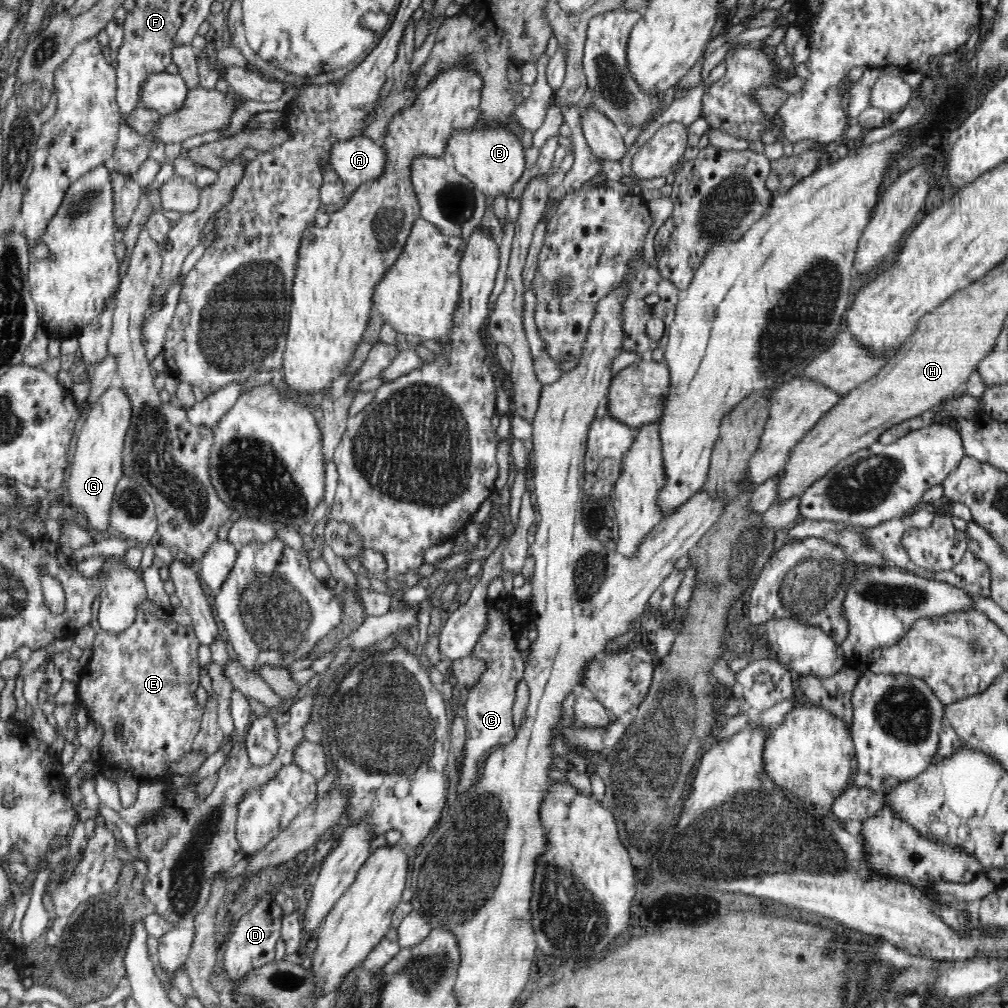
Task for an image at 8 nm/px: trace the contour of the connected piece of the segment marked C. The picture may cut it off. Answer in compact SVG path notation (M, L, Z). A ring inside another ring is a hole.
M494 600L488 604L488 624L484 628L484 634L480 636L478 644L472 650L472 656L482 659L486 663L486 670L480 676L476 684L468 687L467 699L465 700L466 744L464 744L464 758L462 758L462 772L460 772L460 784L458 792L470 792L473 788L474 778L478 778L480 762L488 758L488 752L492 748L510 744L516 738L516 728L513 721L516 685L523 680L525 662L522 653L516 648L518 632L524 628L524 624L530 621L530 600L518 602L516 600Z

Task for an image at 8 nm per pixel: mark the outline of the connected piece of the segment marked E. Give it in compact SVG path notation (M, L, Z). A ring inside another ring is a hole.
M96 597L91 605L89 624L95 631L92 656L84 666L77 690L80 704L87 710L89 722L104 731L100 750L104 753L99 767L99 774L112 781L116 774L126 774L139 786L166 782L172 773L170 766L180 762L192 751L194 738L201 731L203 709L196 699L199 680L197 639L193 625L183 626L172 619L169 609L159 607L153 600L142 600L134 610L134 622L124 632L108 632L98 622L101 598ZM114 726L121 726L122 733L116 737Z

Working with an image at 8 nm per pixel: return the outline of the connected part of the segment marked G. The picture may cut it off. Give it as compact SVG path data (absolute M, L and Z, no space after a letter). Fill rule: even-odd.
M118 380L108 387L93 407L80 430L72 462L72 472L68 484L68 502L88 512L86 518L98 532L106 532L110 527L110 507L113 504L117 483L123 478L122 453L125 436L130 426L131 404L126 391Z

